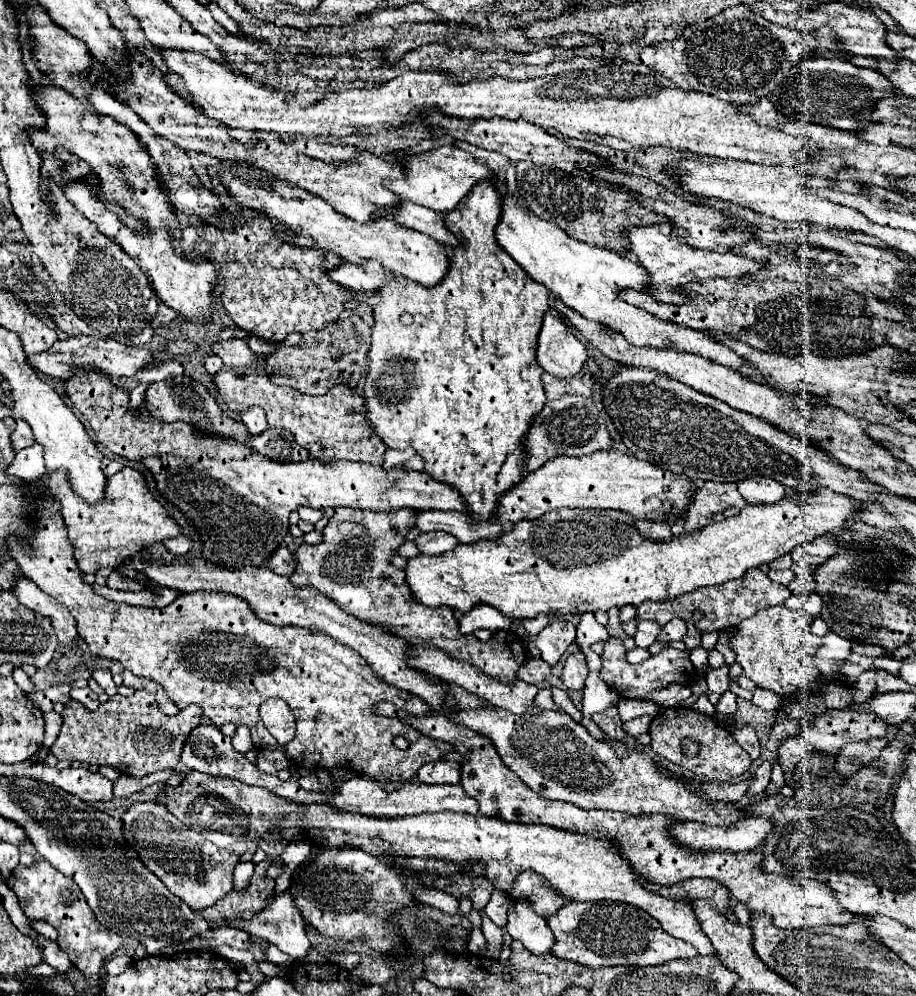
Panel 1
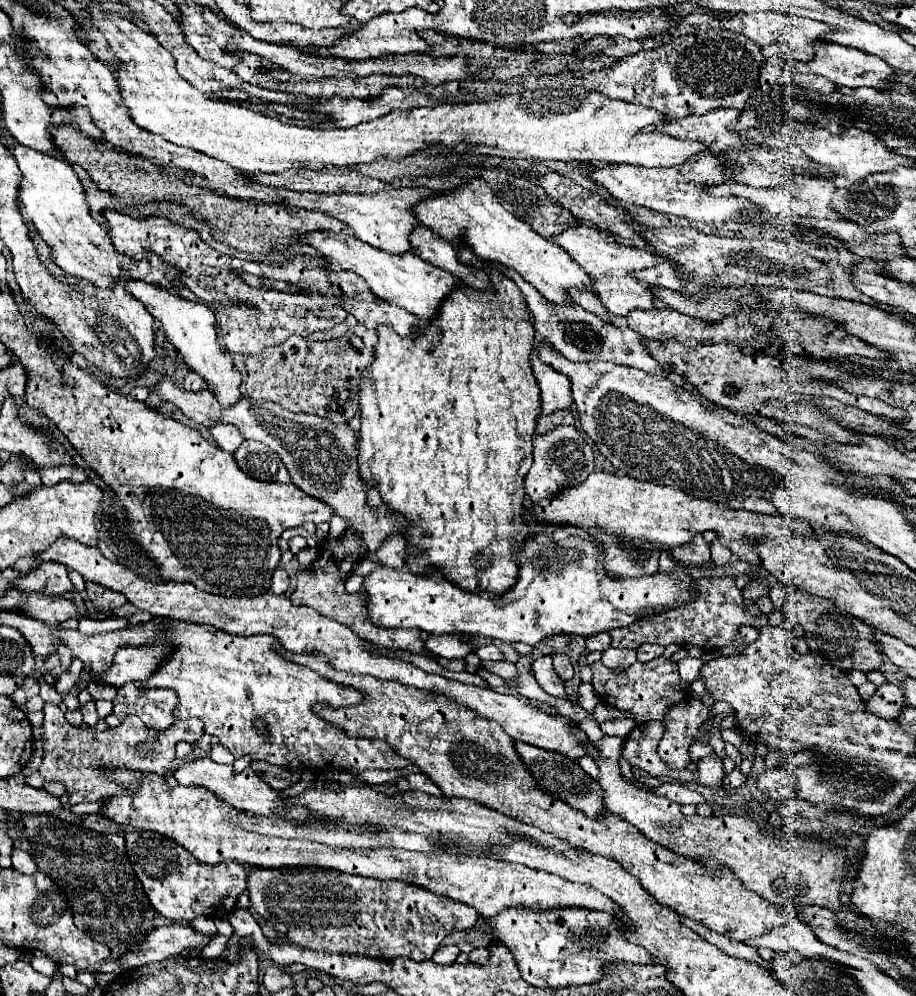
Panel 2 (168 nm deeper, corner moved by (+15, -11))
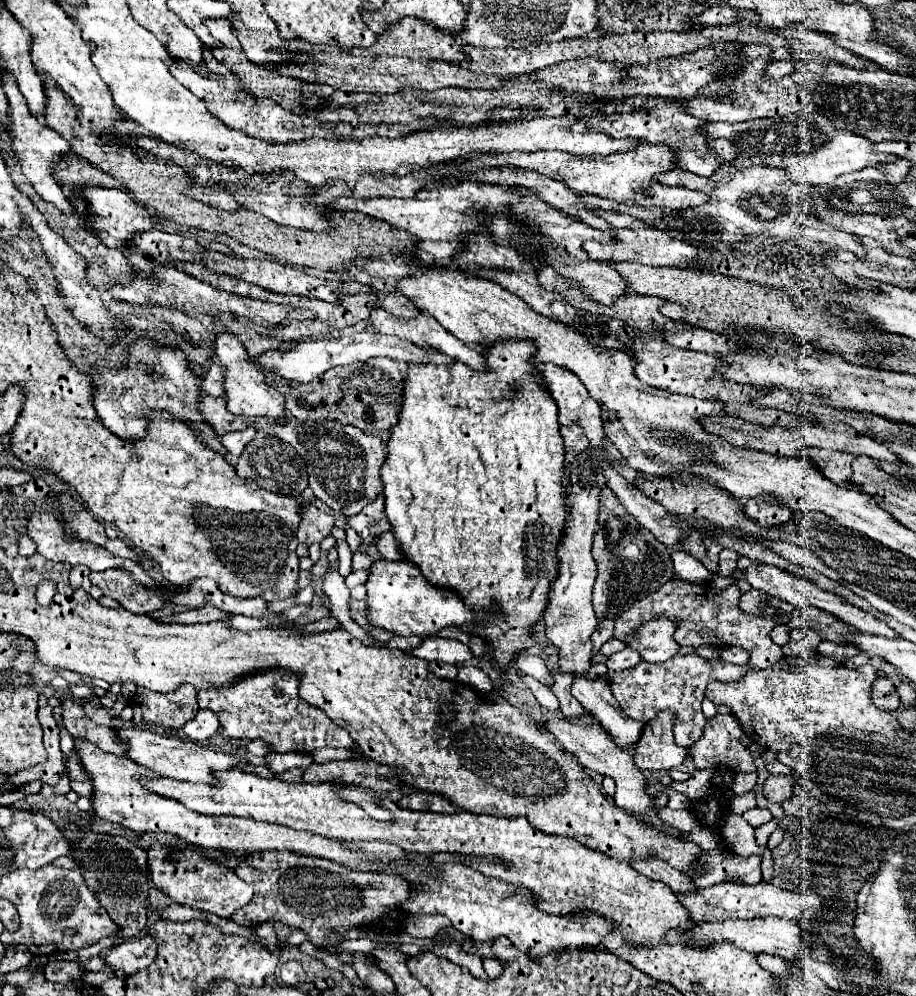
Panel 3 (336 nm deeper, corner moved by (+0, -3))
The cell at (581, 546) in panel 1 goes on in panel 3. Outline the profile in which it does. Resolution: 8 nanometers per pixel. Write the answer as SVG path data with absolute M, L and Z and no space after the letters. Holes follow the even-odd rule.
M378 560L370 566L370 576L366 580L366 612L368 622L374 624L374 628L388 630L398 636L434 636L446 626L452 624L466 624L466 622L492 622L490 612L474 612L468 610L468 606L456 596L456 592L446 588L432 586L420 570L408 562L390 562L390 560Z

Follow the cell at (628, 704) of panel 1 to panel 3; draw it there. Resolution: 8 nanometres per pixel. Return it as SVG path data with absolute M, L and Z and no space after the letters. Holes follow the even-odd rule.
M576 678L574 684L572 684L572 696L584 706L586 712L590 712L598 724L614 738L614 742L620 746L620 748L634 748L642 736L642 730L644 730L644 722L638 722L638 720L630 720L622 710L620 710L620 704L616 702L614 694L610 692L610 684L604 682L604 680L584 680L584 678Z

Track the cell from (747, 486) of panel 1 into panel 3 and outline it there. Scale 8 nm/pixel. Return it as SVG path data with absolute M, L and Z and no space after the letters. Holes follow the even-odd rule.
M752 498L746 502L744 514L750 520L756 520L760 526L764 528L772 528L772 526L780 526L784 522L790 520L790 510L778 504L770 504L770 500L764 498Z

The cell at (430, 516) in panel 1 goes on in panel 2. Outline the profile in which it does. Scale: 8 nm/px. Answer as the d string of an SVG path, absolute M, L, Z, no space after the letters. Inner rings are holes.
M171 380L159 382L158 394L163 400L173 402L185 416L191 420L213 428L215 424L229 422L235 424L245 440L257 440L273 448L287 466L291 480L295 486L301 486L303 492L331 504L339 516L351 520L351 526L363 536L365 546L375 552L391 534L401 532L405 526L413 524L409 518L401 516L401 512L393 512L385 508L367 506L367 486L361 480L361 472L357 468L357 450L355 440L357 432L349 428L349 424L333 424L321 416L305 414L305 412L289 412L279 404L271 404L265 400L253 400L249 396L241 396L233 408L221 408L217 398L207 388L201 392L181 390Z

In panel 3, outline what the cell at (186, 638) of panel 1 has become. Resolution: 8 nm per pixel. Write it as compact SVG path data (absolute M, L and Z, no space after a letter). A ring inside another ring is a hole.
M268 670L256 672L238 680L232 688L224 690L204 690L198 692L200 708L218 714L222 730L230 738L240 740L266 740L276 752L314 752L324 746L332 748L356 748L344 728L336 726L326 718L326 714L314 706L304 704L298 698L298 678L290 670Z

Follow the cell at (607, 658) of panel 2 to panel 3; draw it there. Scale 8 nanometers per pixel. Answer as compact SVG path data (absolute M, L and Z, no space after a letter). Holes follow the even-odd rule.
M624 648L624 650L616 652L614 656L610 656L608 662L606 662L606 666L608 666L608 670L612 670L612 672L620 672L620 670L634 668L638 662L640 662L640 654L634 652L632 648Z

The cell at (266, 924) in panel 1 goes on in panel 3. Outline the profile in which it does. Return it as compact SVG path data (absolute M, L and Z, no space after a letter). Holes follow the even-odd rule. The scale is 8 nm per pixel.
M152 936L118 942L104 954L106 966L110 966L114 976L120 980L126 980L136 970L152 964L154 958L156 958L156 942Z

